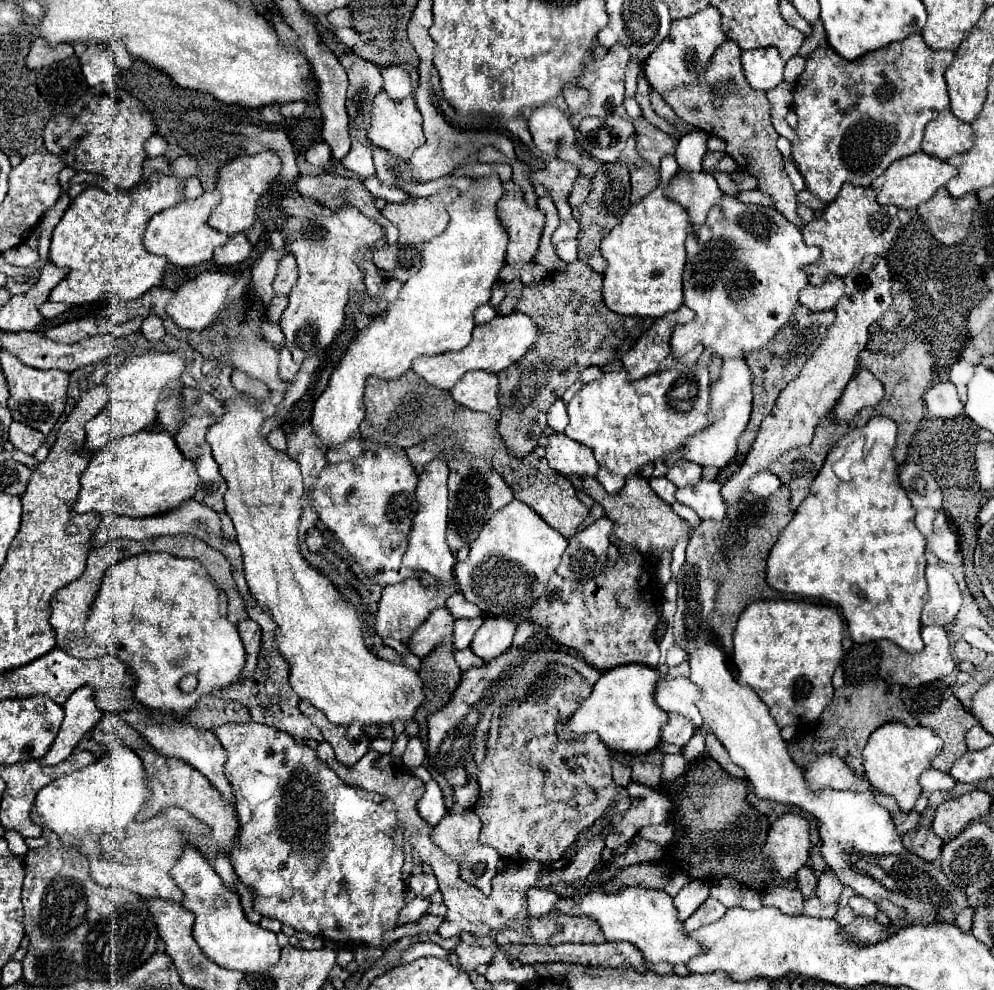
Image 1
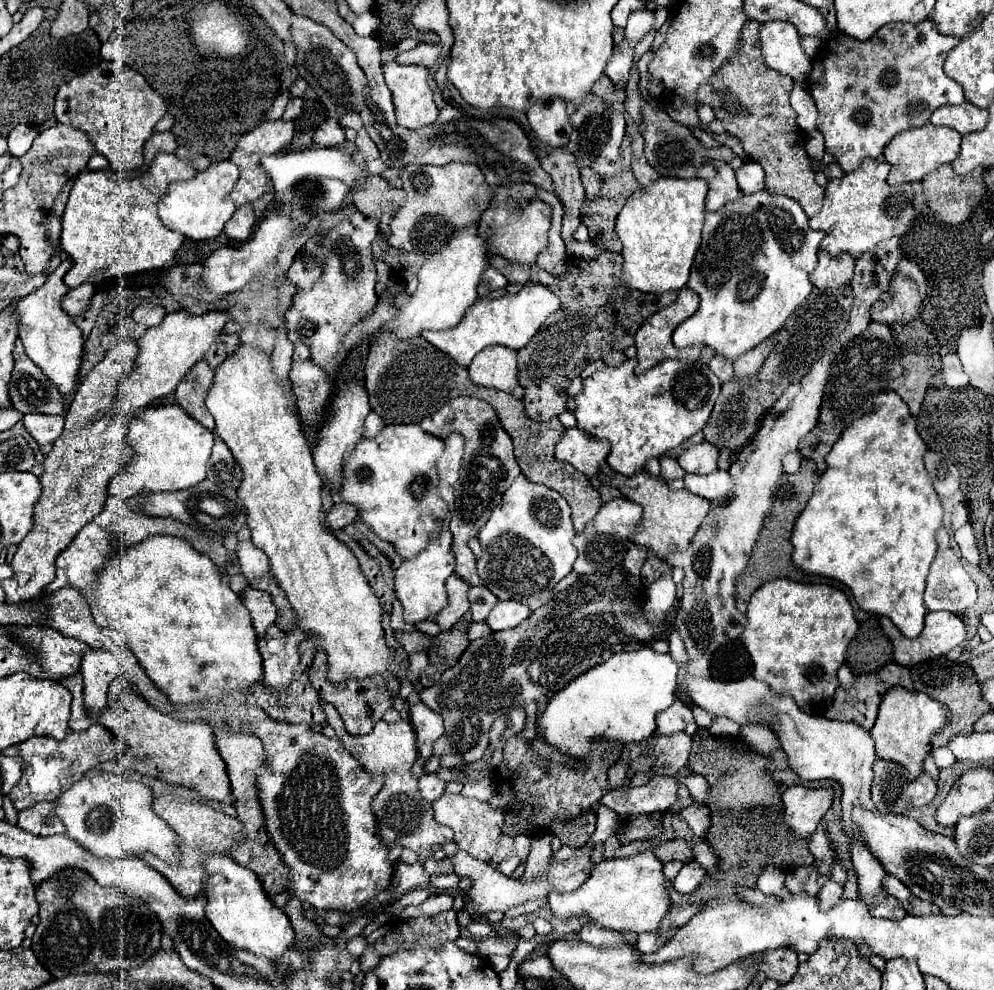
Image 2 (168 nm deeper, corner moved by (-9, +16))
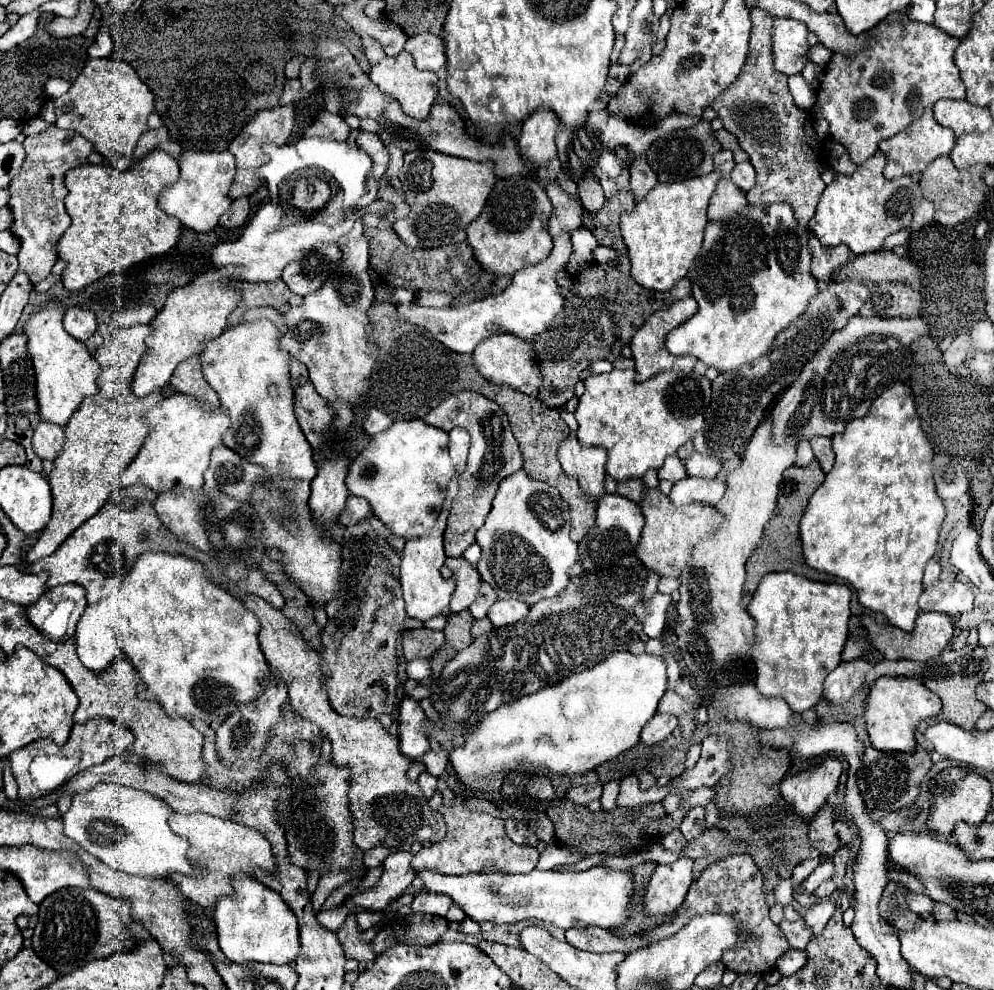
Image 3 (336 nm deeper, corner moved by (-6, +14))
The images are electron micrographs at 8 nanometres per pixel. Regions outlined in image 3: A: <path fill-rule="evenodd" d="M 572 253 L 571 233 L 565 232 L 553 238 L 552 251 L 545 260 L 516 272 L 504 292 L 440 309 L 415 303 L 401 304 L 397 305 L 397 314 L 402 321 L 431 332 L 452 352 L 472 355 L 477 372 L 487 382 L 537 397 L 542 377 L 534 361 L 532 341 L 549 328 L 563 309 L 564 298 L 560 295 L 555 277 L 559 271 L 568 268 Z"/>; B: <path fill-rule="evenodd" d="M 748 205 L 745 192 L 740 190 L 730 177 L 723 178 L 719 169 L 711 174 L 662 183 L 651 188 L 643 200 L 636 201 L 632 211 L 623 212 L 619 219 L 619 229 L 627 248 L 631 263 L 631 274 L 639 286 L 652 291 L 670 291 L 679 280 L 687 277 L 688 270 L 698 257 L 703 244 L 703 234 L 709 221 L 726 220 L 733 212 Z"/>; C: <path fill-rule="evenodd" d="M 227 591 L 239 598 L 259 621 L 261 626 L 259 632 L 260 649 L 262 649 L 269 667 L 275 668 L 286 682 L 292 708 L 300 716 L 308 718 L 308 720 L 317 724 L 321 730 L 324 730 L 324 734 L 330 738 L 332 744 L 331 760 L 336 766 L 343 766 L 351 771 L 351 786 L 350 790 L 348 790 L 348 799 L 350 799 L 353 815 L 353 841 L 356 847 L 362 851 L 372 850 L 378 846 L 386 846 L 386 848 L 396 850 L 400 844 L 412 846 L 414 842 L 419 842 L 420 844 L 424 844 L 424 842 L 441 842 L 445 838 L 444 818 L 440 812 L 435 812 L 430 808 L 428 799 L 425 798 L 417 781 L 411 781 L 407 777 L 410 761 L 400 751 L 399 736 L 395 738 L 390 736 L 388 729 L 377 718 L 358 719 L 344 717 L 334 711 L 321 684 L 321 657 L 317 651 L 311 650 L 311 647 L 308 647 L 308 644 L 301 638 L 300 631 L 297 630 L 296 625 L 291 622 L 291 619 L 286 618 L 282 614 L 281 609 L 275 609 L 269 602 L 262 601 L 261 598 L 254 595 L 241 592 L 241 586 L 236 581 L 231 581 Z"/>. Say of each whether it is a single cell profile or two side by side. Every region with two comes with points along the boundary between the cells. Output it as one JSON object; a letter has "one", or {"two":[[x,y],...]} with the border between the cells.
{"A":{"two":[[531,342],[529,340],[520,340],[511,333],[497,333],[486,337],[471,354]]},"B":{"two":[[721,176],[709,197],[706,208],[706,216],[709,220]]},"C":"one"}

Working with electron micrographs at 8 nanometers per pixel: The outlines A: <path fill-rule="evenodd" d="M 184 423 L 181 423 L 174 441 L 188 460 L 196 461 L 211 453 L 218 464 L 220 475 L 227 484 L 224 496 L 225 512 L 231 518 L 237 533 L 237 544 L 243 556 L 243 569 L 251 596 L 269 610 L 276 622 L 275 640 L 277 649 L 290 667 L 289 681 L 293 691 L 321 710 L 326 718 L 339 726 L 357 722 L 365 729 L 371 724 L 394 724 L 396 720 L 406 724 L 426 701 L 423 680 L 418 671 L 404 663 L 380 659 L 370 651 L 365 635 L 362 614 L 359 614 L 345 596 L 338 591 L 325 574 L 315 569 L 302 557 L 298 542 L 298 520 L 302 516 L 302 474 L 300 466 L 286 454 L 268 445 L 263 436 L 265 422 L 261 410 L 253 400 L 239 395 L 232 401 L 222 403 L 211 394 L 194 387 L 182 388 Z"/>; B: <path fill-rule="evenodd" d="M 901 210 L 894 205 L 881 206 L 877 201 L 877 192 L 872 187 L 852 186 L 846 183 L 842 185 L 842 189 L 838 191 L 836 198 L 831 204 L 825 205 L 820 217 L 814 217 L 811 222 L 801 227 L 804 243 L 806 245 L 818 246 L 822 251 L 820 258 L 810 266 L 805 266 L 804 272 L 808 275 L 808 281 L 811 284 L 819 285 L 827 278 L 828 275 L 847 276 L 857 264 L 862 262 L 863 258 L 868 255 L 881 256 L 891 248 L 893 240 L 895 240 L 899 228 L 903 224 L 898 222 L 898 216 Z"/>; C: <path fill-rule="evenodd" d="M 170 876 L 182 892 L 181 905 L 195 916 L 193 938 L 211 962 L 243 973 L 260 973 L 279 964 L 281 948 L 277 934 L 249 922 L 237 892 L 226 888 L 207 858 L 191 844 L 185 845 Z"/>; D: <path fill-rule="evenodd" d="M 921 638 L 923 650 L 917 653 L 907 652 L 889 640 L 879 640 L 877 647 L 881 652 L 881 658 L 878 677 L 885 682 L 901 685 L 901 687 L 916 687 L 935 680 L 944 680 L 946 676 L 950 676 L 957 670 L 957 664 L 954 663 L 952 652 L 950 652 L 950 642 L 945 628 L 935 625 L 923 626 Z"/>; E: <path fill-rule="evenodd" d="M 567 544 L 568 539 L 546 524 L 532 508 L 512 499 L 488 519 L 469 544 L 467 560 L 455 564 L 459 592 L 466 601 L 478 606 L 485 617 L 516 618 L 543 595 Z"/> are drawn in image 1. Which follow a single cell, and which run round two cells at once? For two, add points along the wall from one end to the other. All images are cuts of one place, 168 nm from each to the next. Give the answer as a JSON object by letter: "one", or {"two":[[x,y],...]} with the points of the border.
{"A":{"two":[[225,403],[224,413],[205,434],[205,439],[211,452]]},"B":"one","C":"one","D":"one","E":"one"}

